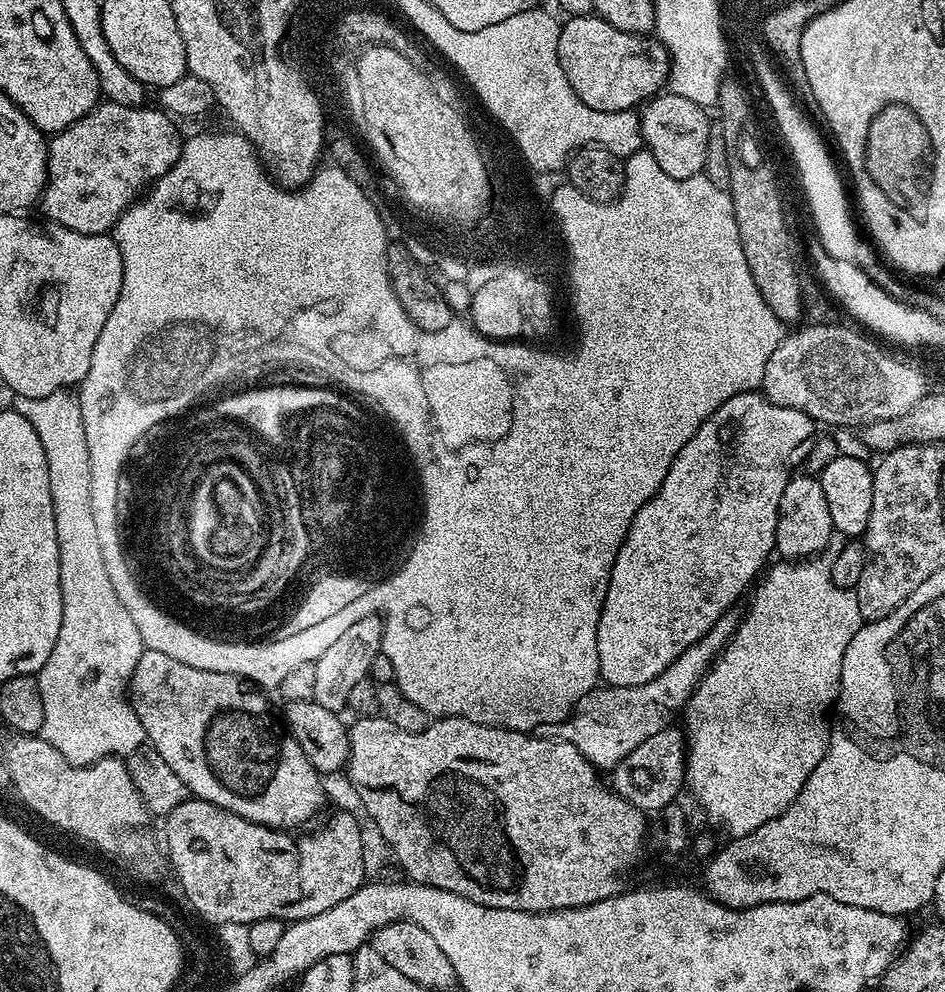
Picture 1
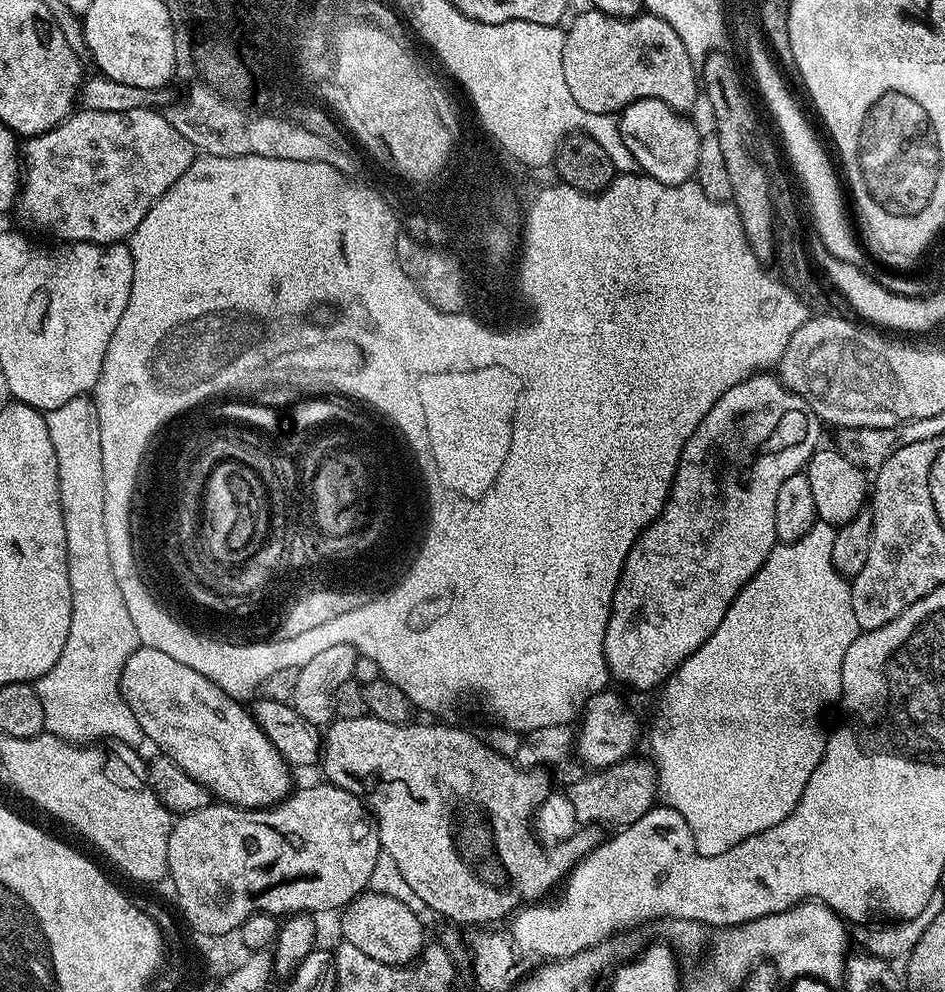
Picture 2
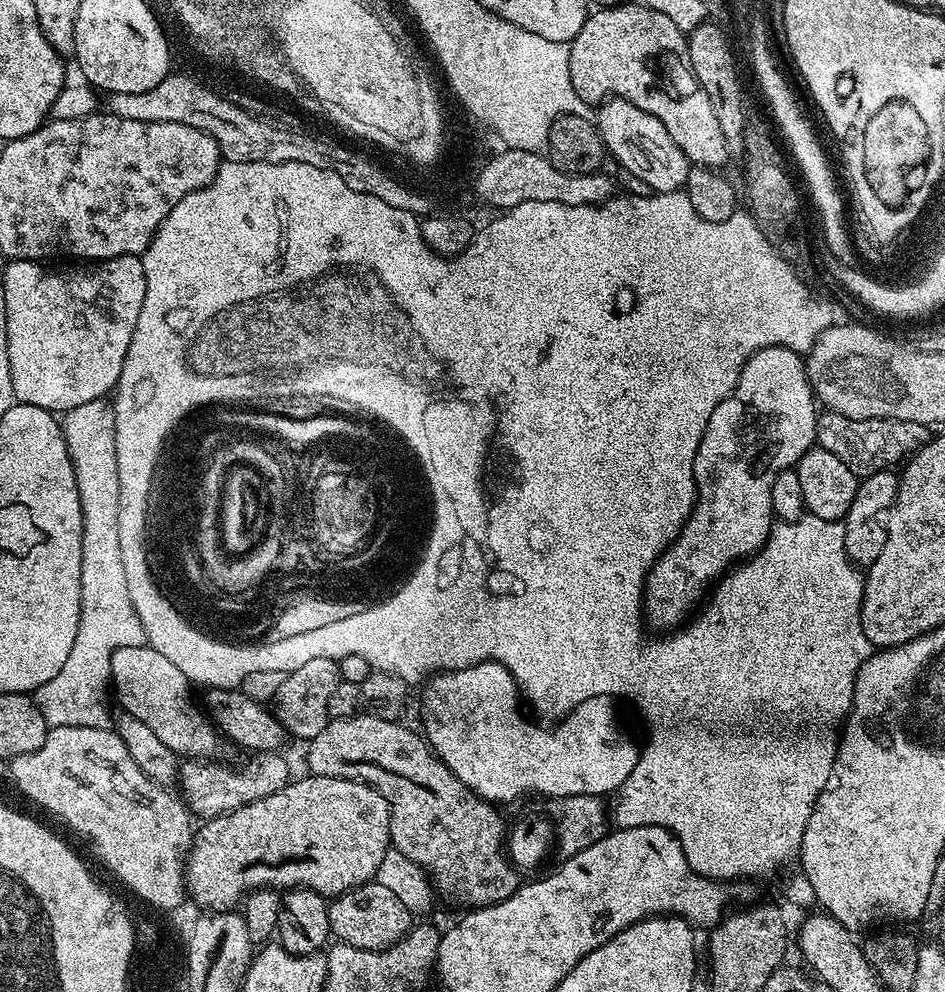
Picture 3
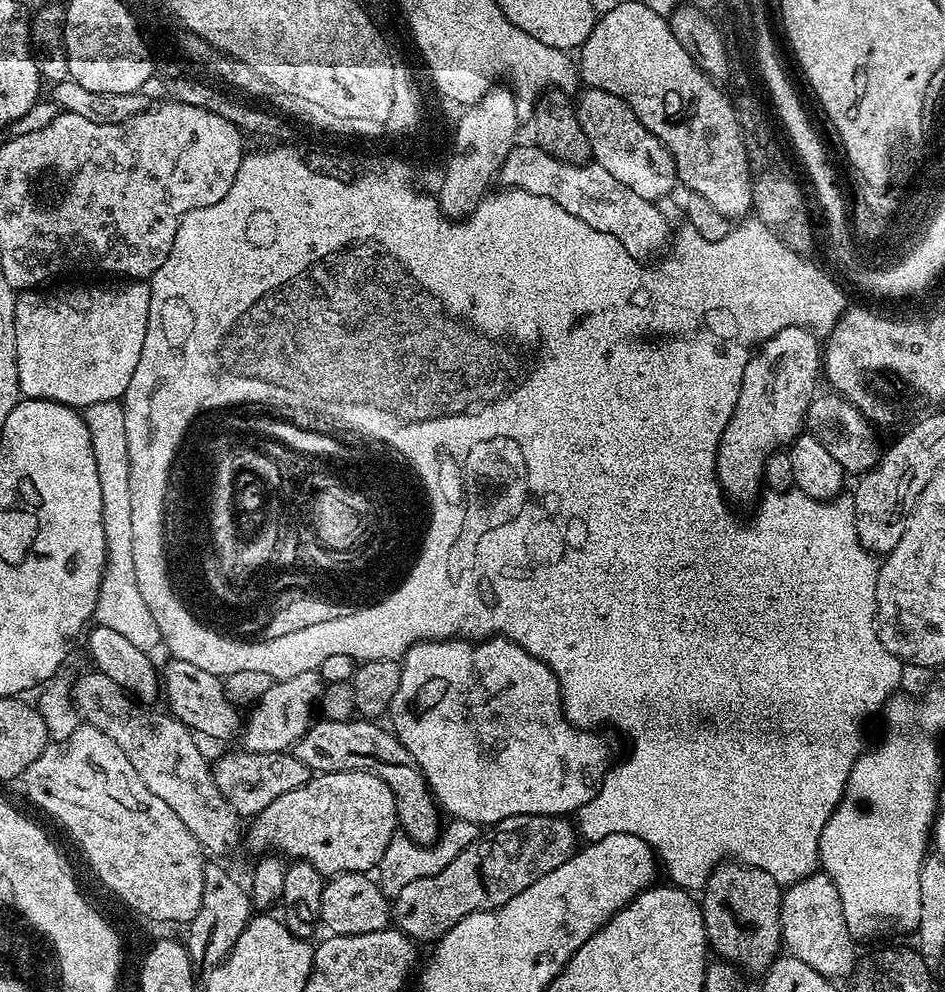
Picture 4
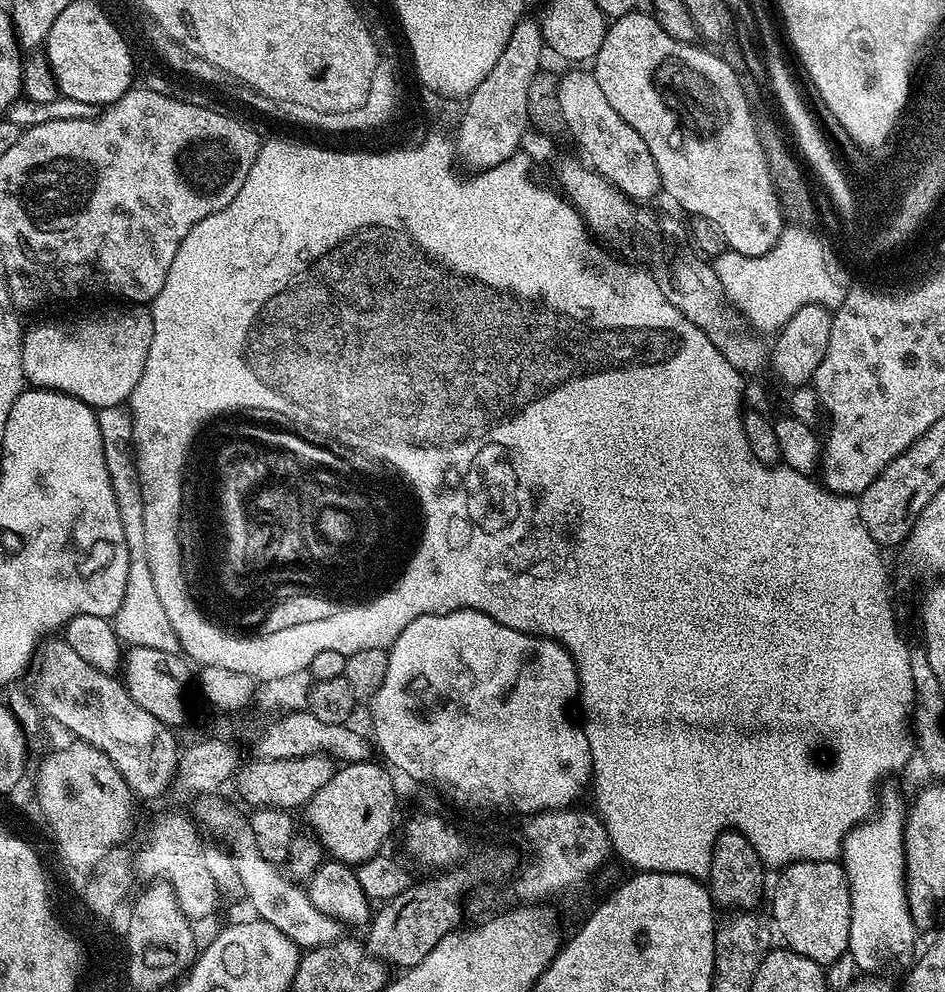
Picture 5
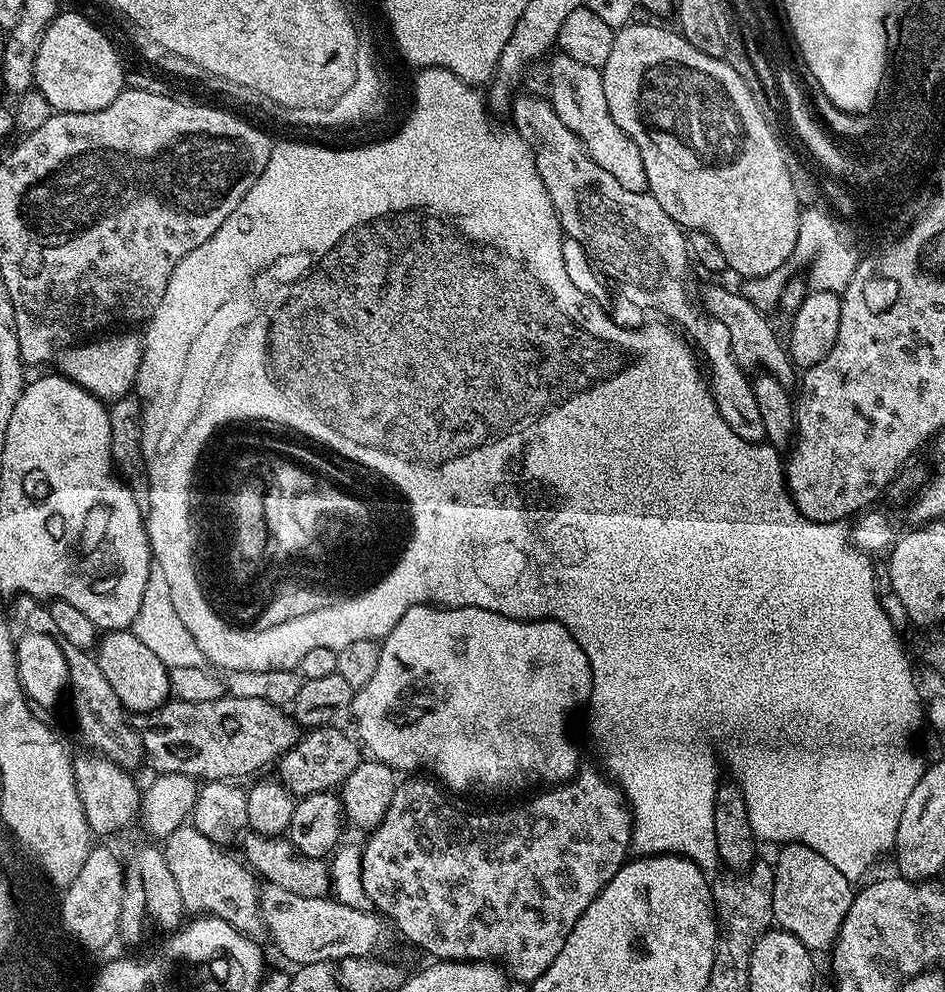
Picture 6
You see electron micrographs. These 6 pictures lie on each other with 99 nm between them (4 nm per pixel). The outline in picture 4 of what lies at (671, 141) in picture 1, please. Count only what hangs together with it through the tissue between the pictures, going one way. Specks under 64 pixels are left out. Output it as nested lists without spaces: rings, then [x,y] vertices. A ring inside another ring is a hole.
[[[585,87],[583,91],[579,93],[578,115],[582,130],[586,130],[586,138],[590,142],[592,160],[614,174],[622,186],[630,186],[634,194],[647,200],[663,201],[667,192],[678,188],[674,158],[668,152],[668,147],[650,134],[642,122],[638,122],[625,100],[597,88]]]

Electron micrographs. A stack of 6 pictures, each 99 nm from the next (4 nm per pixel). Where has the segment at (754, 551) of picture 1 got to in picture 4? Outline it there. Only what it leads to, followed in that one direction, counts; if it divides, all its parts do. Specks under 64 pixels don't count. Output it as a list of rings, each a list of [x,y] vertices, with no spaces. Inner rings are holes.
[[[790,326],[778,330],[778,334],[749,355],[742,374],[738,406],[716,448],[716,477],[729,501],[741,500],[751,505],[757,499],[768,459],[773,452],[787,449],[801,435],[804,416],[818,392],[816,379],[821,376],[822,344],[808,328]]]

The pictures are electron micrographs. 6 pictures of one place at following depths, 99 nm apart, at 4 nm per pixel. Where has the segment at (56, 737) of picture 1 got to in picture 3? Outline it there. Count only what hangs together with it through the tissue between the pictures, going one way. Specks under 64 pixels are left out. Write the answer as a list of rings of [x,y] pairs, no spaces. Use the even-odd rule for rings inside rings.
[[[102,399],[95,400],[94,402],[85,402],[83,406],[74,406],[69,412],[63,413],[60,420],[60,429],[66,442],[66,450],[70,454],[72,465],[76,471],[78,494],[82,502],[82,522],[84,523],[84,529],[82,530],[82,606],[80,607],[78,635],[74,638],[74,647],[70,649],[70,658],[66,658],[66,663],[63,664],[62,670],[58,670],[58,674],[54,674],[54,678],[50,678],[50,682],[42,682],[42,686],[36,688],[34,699],[38,710],[42,710],[42,718],[46,718],[46,722],[53,728],[57,728],[58,726],[107,728],[110,724],[110,720],[108,721],[108,700],[110,704],[109,688],[112,678],[110,662],[112,661],[114,650],[118,650],[122,646],[143,648],[148,642],[146,630],[142,628],[142,622],[138,622],[138,614],[134,614],[134,602],[130,602],[130,593],[126,590],[126,577],[122,570],[122,550],[118,546],[118,506],[120,505],[120,495],[118,494],[118,454],[114,450],[114,410],[112,409],[112,405],[107,399]]]

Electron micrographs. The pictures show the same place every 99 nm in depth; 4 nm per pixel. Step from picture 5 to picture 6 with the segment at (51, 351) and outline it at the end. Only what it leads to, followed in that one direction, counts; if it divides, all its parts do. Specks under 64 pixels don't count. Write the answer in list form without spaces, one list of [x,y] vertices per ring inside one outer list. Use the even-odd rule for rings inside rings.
[[[112,330],[81,344],[84,344],[81,348],[68,346],[59,353],[59,375],[67,376],[78,386],[85,388],[89,394],[105,402],[121,400],[137,387],[140,363],[144,357],[144,342],[139,331]]]

